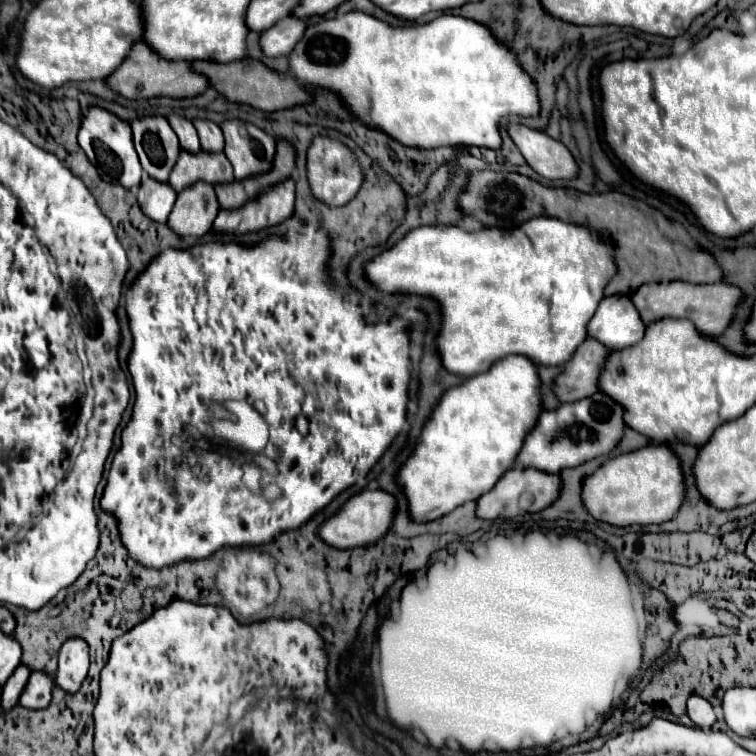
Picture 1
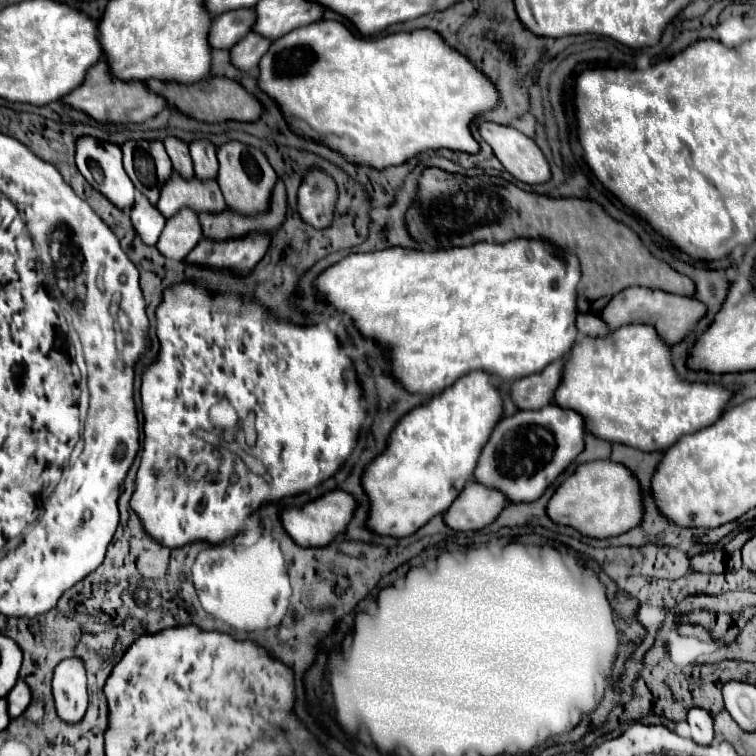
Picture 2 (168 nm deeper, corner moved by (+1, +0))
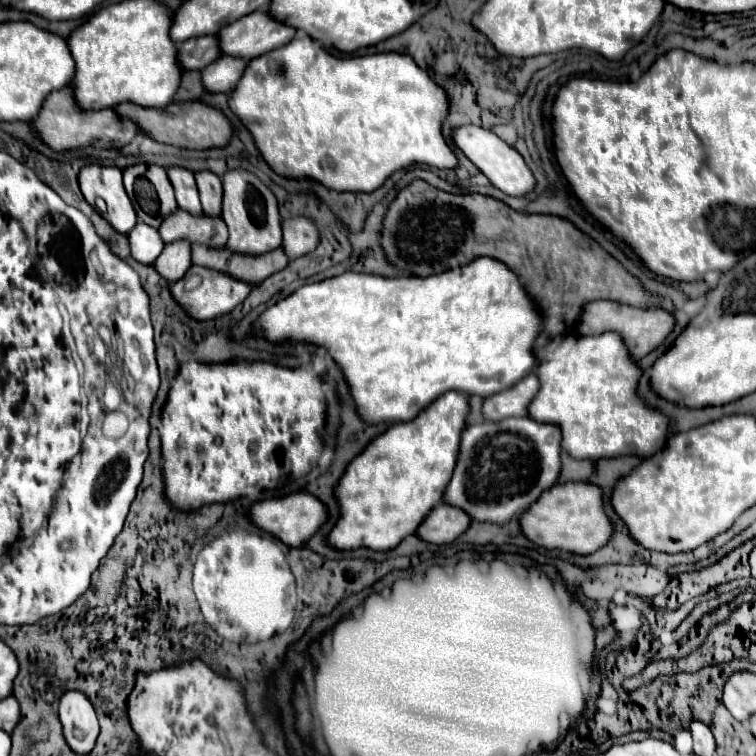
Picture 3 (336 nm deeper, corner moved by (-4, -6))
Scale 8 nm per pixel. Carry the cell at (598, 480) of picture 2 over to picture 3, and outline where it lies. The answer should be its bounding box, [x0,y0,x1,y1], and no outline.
[519,481,613,555]

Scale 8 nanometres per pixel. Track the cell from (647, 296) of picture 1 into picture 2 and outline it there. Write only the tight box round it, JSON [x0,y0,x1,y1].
[602,287,706,345]

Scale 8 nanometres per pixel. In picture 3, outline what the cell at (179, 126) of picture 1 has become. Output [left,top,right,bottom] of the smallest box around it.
[167,167,203,215]

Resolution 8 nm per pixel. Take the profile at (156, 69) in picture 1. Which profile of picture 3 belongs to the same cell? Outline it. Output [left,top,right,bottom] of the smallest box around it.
[31,87,139,153]

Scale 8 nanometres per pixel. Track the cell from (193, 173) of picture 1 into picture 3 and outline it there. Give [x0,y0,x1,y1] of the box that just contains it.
[159,209,227,247]

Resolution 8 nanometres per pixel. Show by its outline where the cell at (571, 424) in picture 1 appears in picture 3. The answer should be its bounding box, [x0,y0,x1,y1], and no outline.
[443,417,561,525]

